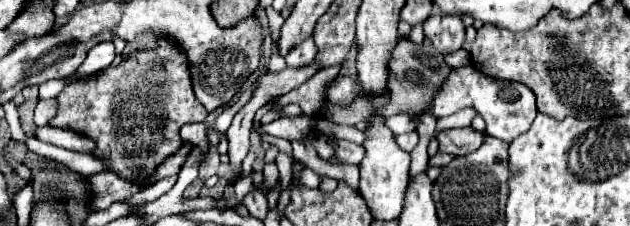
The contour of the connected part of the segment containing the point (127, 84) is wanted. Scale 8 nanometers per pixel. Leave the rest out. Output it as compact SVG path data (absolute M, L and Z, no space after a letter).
M155 38L151 46L133 52L119 66L109 66L103 74L93 82L73 82L59 96L59 110L55 118L49 122L57 128L77 130L97 142L95 156L107 158L111 162L111 170L125 174L125 178L145 178L145 174L153 174L153 166L161 164L177 146L181 146L179 128L189 122L201 122L209 114L195 98L191 88L191 78L185 68L185 60L181 52L175 50L175 44L169 40Z

